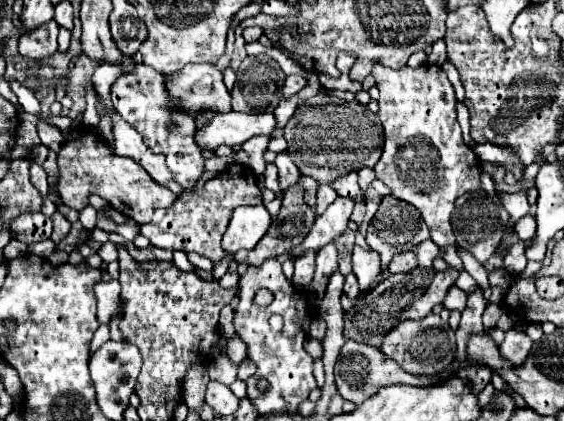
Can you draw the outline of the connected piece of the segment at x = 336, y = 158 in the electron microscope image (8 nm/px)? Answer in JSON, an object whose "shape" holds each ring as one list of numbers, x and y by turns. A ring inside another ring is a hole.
{"shape":[[314,95,294,113,294,143,288,143,286,153,302,175,318,181,316,213,324,213,324,209,338,197,330,185,352,171,374,167,374,163,380,159,382,143,384,135,380,119,368,107,360,105,358,101,342,101,336,95],[320,127,324,127,324,133,316,133]]}

